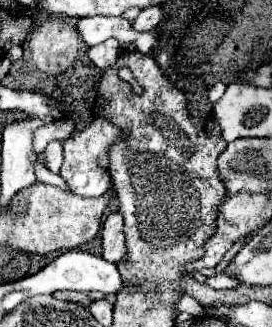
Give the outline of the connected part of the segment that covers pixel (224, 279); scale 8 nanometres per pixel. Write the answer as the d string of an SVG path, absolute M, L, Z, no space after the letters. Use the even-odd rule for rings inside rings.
M216 273L216 275L208 275L206 285L212 289L232 289L238 287L238 281L230 281L230 275L226 273Z

